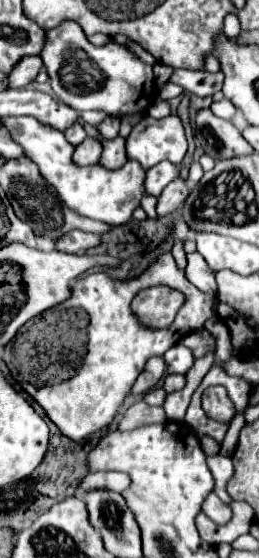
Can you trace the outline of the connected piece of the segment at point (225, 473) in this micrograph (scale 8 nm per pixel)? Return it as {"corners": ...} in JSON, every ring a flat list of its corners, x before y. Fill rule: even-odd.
{"corners":[[208,456,208,468,216,480,216,486,214,486,214,492,220,496,220,500,224,500,226,504,230,504,230,496,226,492,226,484,228,480,232,478,234,474,234,464,230,458,224,458,224,456]]}

